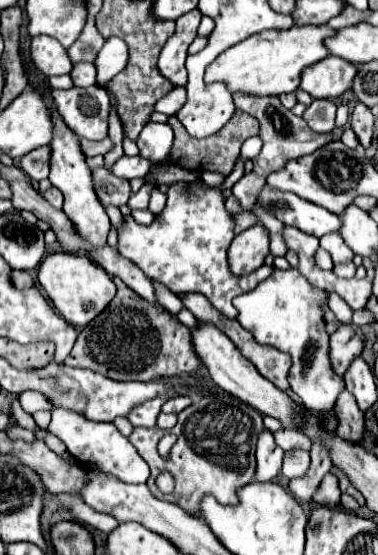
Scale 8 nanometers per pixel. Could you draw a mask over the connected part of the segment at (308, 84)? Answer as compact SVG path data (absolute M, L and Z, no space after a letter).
M329 55L325 57L325 61L319 61L319 65L305 69L299 87L313 99L337 99L347 89L351 89L355 77L357 65Z

